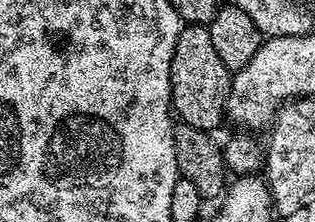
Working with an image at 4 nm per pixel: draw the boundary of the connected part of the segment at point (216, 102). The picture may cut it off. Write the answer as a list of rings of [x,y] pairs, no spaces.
[[[202,24],[183,25],[176,40],[170,73],[170,101],[173,113],[181,121],[192,124],[192,128],[217,131],[217,126],[226,118],[231,77],[232,72],[226,67],[224,60],[220,60],[216,47],[212,45],[209,29]]]

